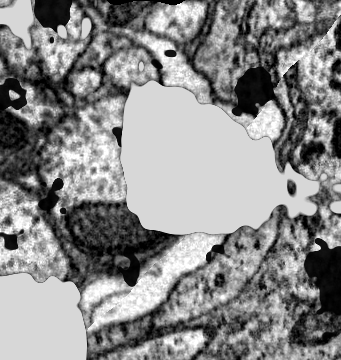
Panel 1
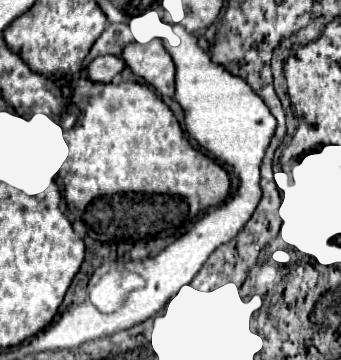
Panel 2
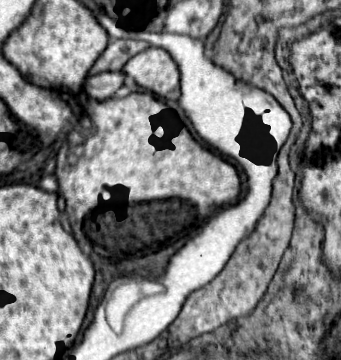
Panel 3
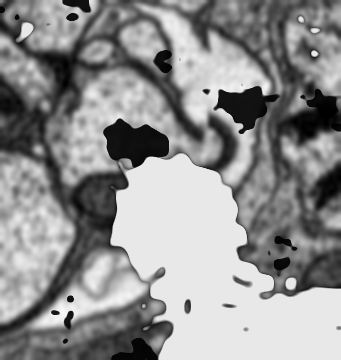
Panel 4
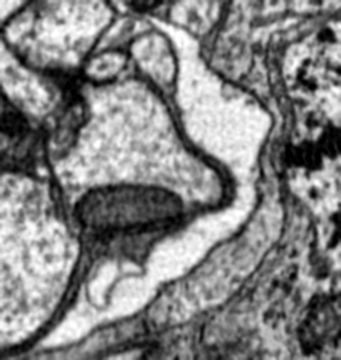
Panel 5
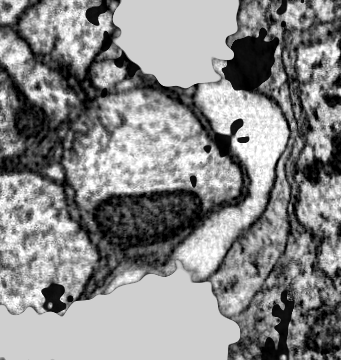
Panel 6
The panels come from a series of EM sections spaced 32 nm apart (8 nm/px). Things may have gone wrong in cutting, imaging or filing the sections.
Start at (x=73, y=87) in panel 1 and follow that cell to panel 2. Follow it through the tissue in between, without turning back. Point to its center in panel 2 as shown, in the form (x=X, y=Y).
(x=104, y=70)

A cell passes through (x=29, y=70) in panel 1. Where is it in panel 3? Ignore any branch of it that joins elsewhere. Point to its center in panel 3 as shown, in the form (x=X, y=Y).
(x=53, y=51)

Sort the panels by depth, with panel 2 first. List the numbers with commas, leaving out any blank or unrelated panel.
2, 4, 5, 3, 6, 1

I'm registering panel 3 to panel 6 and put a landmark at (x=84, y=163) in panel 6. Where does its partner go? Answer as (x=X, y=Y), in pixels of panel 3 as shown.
(x=76, y=172)

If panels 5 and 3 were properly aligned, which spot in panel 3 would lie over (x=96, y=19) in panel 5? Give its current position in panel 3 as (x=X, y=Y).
(x=92, y=42)

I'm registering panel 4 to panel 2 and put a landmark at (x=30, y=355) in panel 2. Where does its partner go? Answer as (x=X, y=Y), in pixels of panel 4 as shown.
(x=23, y=336)

